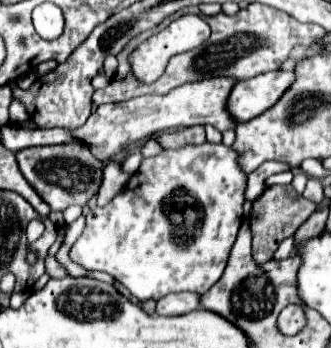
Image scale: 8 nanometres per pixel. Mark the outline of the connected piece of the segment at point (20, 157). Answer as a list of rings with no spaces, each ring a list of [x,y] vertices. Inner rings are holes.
[[[60,144],[60,146],[32,146],[16,152],[16,160],[20,172],[30,182],[30,186],[38,192],[38,196],[52,208],[64,210],[72,204],[86,206],[88,200],[98,192],[102,184],[102,168],[104,164],[80,144]]]

